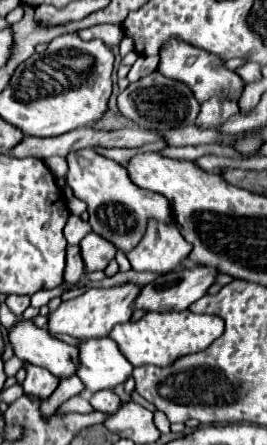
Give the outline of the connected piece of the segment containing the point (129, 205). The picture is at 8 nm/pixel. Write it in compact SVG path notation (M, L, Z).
M78 150L74 154L68 154L68 166L70 168L66 182L74 190L74 196L88 204L88 222L92 226L92 232L108 238L108 242L114 242L120 252L128 254L142 240L150 218L172 224L172 210L168 200L162 194L136 186L122 164L92 150Z

